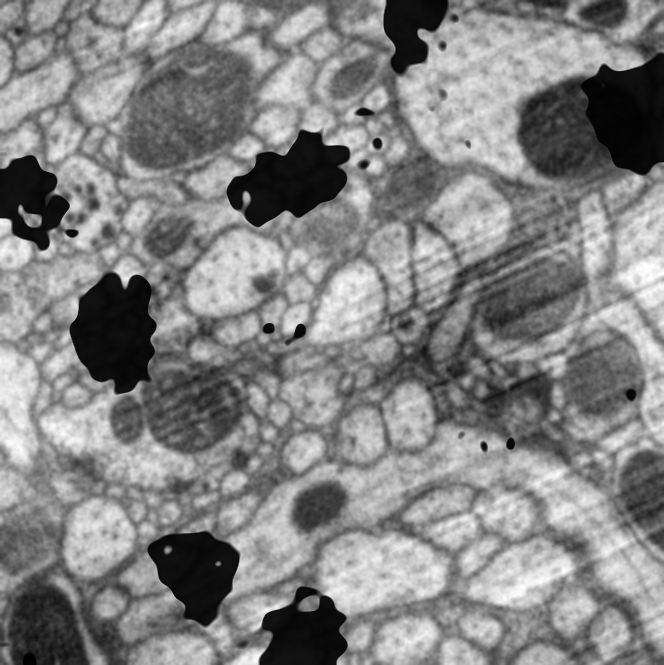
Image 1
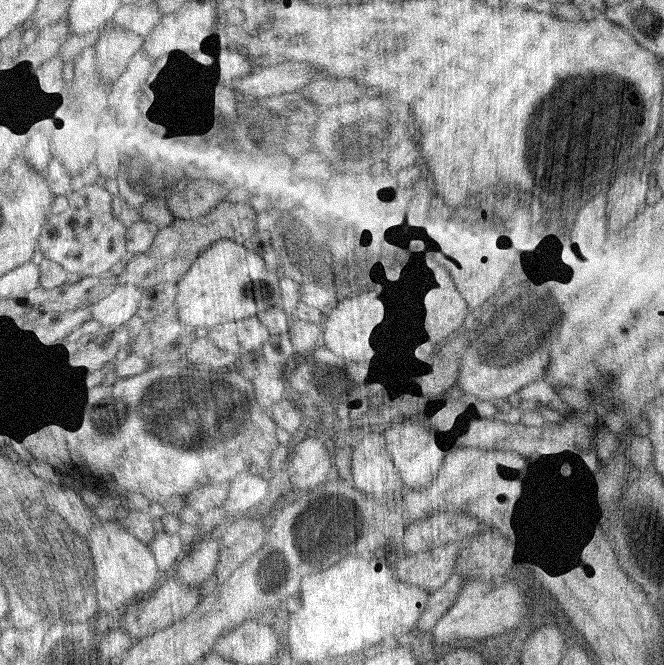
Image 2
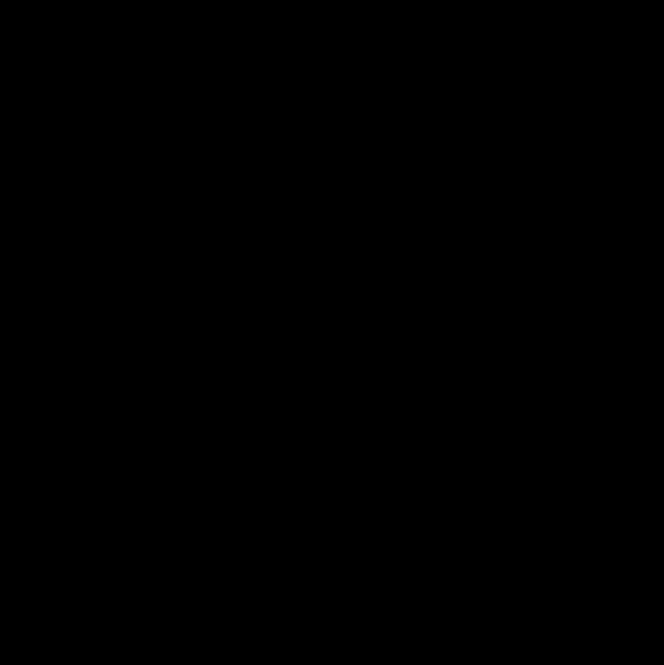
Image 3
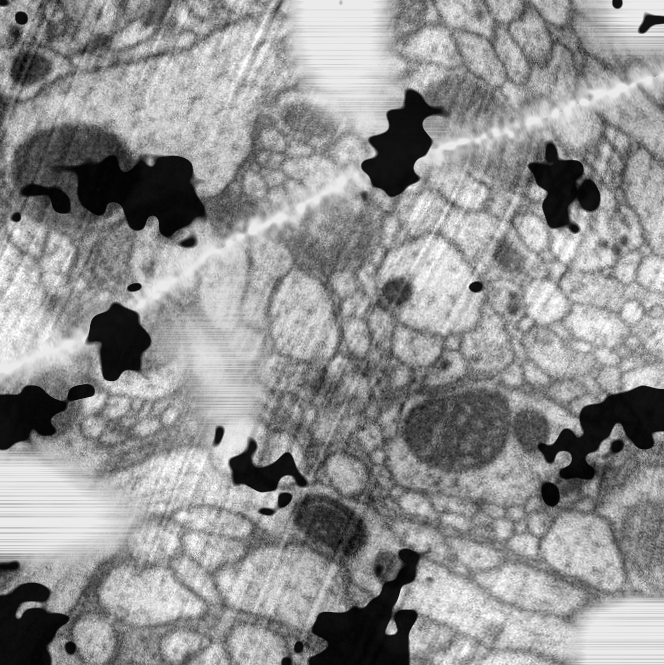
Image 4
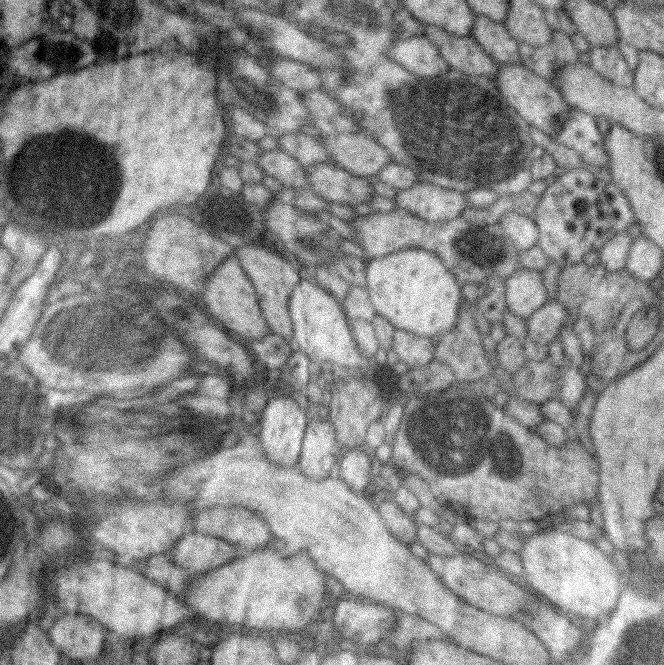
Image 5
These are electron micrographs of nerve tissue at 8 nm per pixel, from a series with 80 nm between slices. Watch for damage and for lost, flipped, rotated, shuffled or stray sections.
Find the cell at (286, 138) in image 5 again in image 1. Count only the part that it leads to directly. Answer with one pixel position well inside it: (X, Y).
(317, 121)

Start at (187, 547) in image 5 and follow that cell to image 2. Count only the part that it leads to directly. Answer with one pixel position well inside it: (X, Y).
(429, 571)

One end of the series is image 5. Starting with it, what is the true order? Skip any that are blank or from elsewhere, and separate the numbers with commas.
5, 1, 4, 2

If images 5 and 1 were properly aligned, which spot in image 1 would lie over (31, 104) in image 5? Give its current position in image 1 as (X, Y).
(625, 58)

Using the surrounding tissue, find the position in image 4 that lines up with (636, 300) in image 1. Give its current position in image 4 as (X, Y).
(5, 350)

